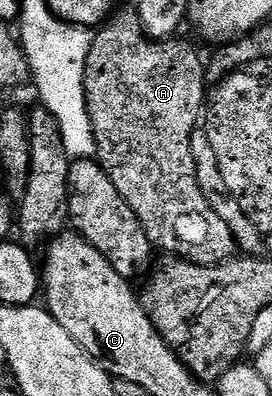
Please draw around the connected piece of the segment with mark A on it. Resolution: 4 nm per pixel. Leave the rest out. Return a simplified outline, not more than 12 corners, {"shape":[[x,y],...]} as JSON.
{"shape":[[103,25],[82,88],[97,161],[150,241],[233,255],[194,195],[177,41]]}

